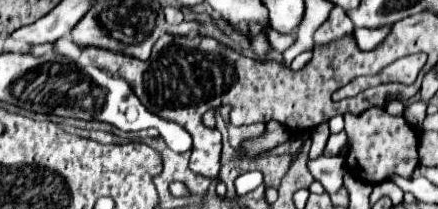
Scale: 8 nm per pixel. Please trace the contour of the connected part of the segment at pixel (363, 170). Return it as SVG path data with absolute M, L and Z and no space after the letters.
M372 106L358 116L344 114L344 120L344 130L348 134L350 144L350 150L346 154L348 172L370 184L384 182L384 176L388 174L400 174L402 178L412 176L414 168L418 166L418 132L402 116L394 118L382 108Z

